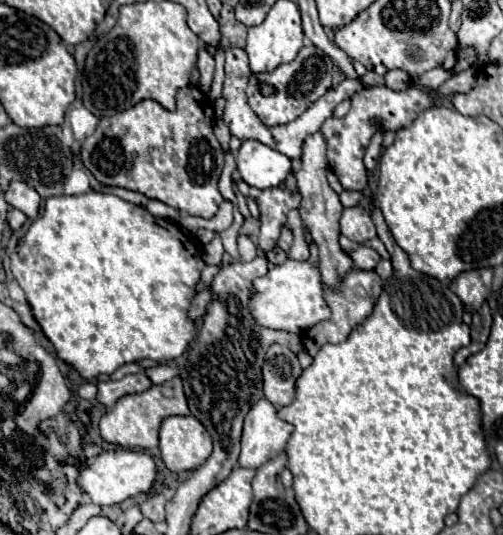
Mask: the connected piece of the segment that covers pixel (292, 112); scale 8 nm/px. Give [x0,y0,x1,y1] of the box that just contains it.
[247,45,333,125]

